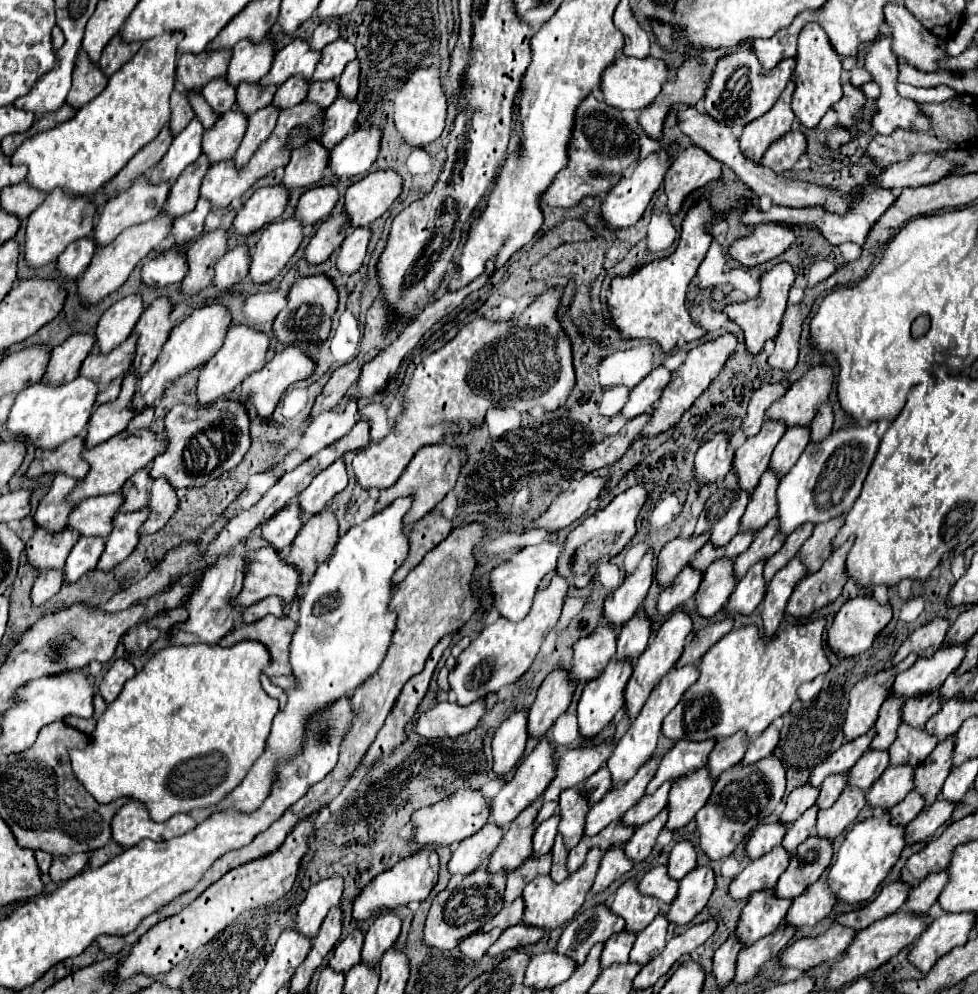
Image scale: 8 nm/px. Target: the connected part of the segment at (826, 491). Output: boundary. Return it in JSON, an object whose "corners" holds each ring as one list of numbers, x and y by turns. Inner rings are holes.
{"corners":[[876,424,868,426,848,426,844,430,832,432,824,444,808,446,796,468,780,480,778,486,778,534,788,536,804,522,820,524,836,516,844,516,856,502,862,482,878,450,880,438,876,436]]}

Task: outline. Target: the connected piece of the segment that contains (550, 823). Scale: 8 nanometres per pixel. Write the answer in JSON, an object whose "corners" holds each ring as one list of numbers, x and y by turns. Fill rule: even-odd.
{"corners":[[554,814,550,820,542,822,542,824,536,828,534,838,532,838,532,856,534,856,534,858,540,858,540,856,544,856,544,854,548,854,548,852,552,850,558,822,560,822,560,816]]}

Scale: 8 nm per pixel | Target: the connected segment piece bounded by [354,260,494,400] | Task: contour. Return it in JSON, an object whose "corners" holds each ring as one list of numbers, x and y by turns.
{"corners":[[488,260,488,268,486,268,486,274,484,276,478,276,472,284,468,284,466,288,462,288,462,290,456,290,456,292,446,292,444,296,440,296,434,304,430,304,428,308,424,308,418,316,416,316,416,320,412,320,412,324,408,324,398,336,396,336,396,340,392,340,384,350,380,350,380,354,374,358,374,360,370,360,370,362,366,362,364,366,362,366,362,372,360,372,360,376,358,376,358,390,356,390,356,394,354,394,354,400,360,400,360,398,370,398,370,396,374,396,374,394,378,394,378,392,382,392,386,386,388,386,388,380,390,380,390,374,396,374,396,370,398,370,398,366,402,364,402,358,422,340,422,336,432,328,432,324,436,324,440,318,444,318,444,316,448,316,456,306,460,306,462,304,462,300,470,294,470,292,474,292,474,290,478,290,478,288,482,288,486,282,488,282,488,278,490,278,490,274,492,274,492,270,494,270,494,262,492,260]]}

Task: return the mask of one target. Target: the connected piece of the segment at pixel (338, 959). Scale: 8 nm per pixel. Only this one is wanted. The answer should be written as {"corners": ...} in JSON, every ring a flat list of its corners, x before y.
{"corners":[[354,930,346,940,342,940,334,948,334,954,332,954,328,966,334,972,344,972,346,974,350,968,354,968,360,962,362,942,364,942,364,934,360,930]]}

